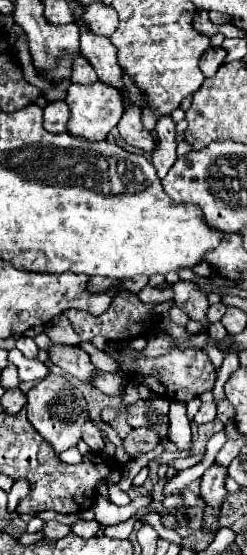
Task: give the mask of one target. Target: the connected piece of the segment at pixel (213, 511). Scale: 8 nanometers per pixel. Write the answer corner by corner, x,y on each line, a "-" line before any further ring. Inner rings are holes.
212,464
206,474
202,476
200,484
200,496
204,500
204,530
210,534
216,534
220,526
220,510
226,500
226,488
224,488
226,468
218,468
218,464

